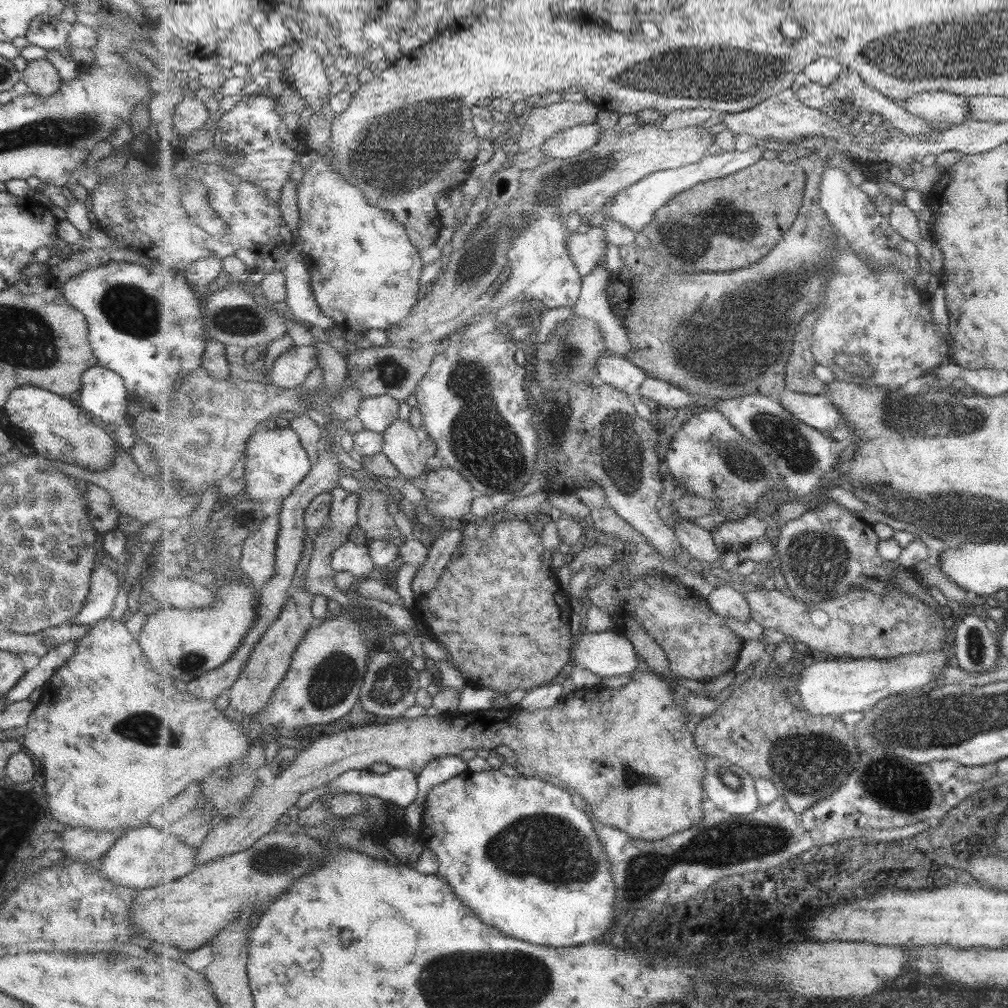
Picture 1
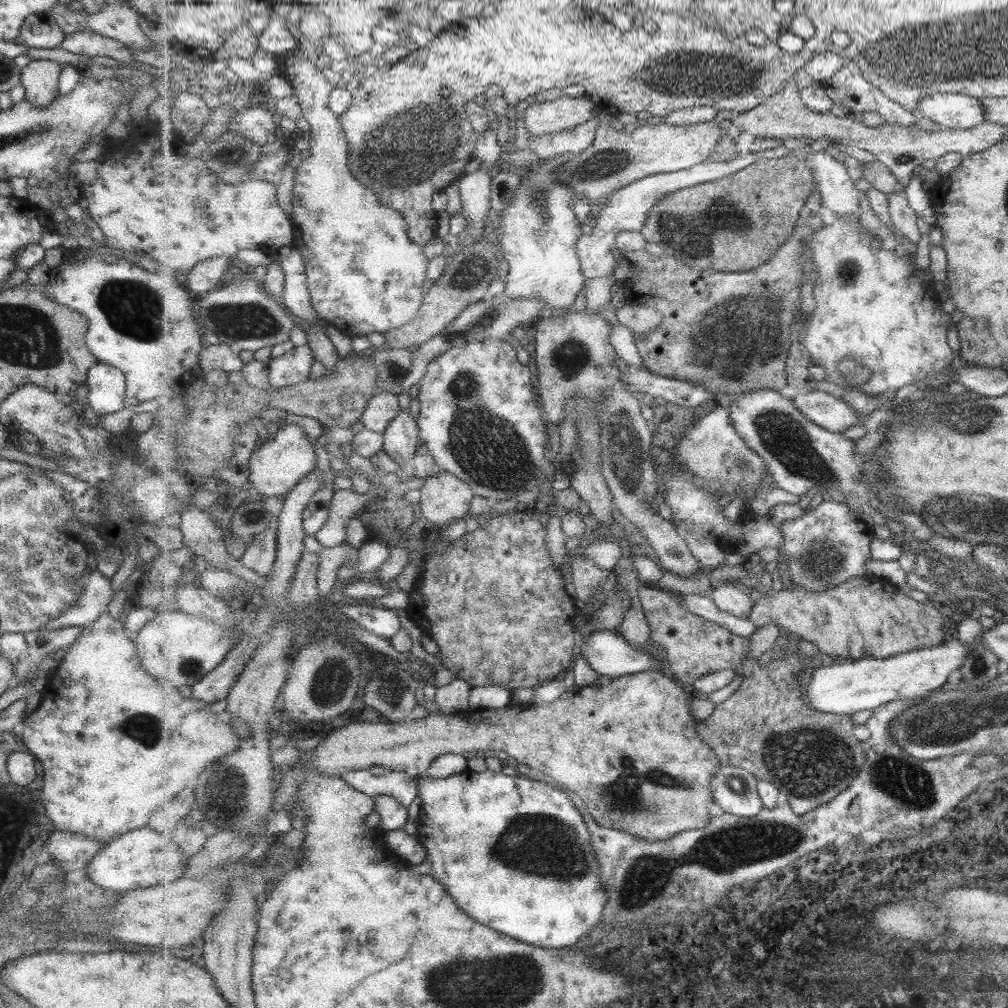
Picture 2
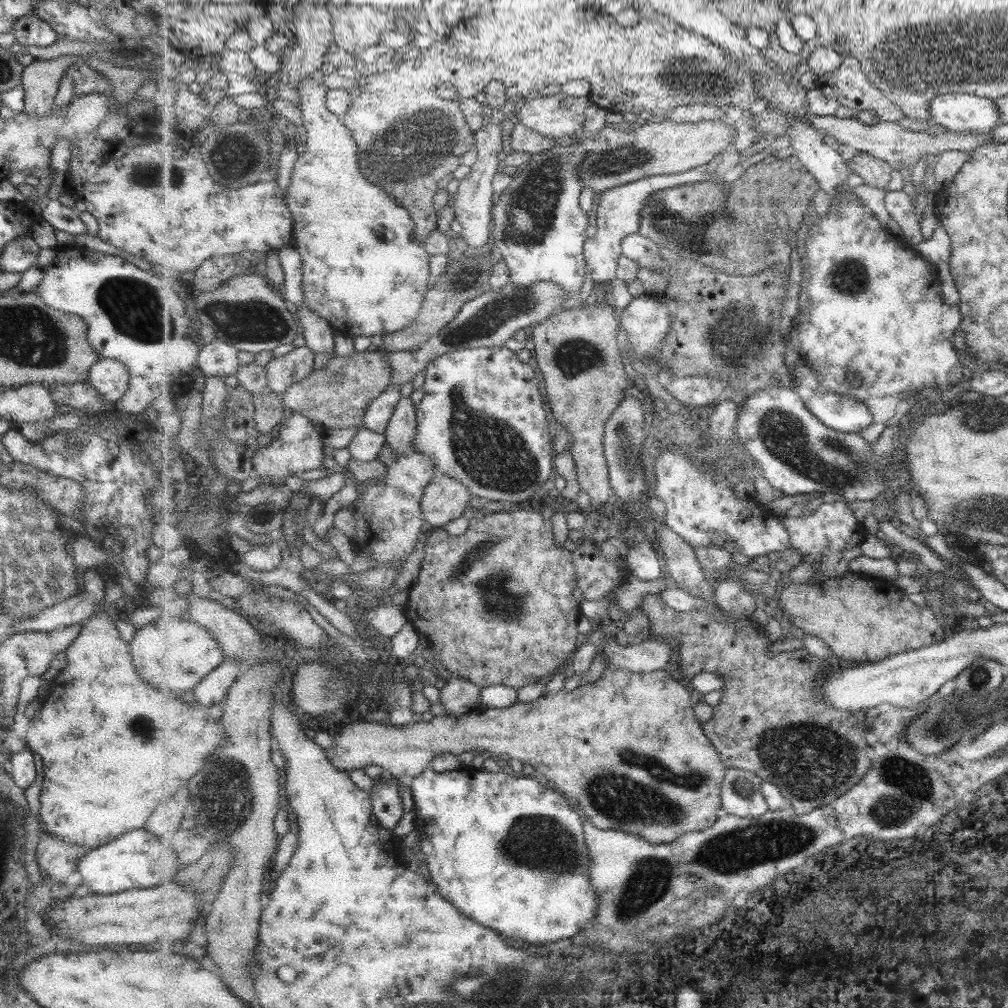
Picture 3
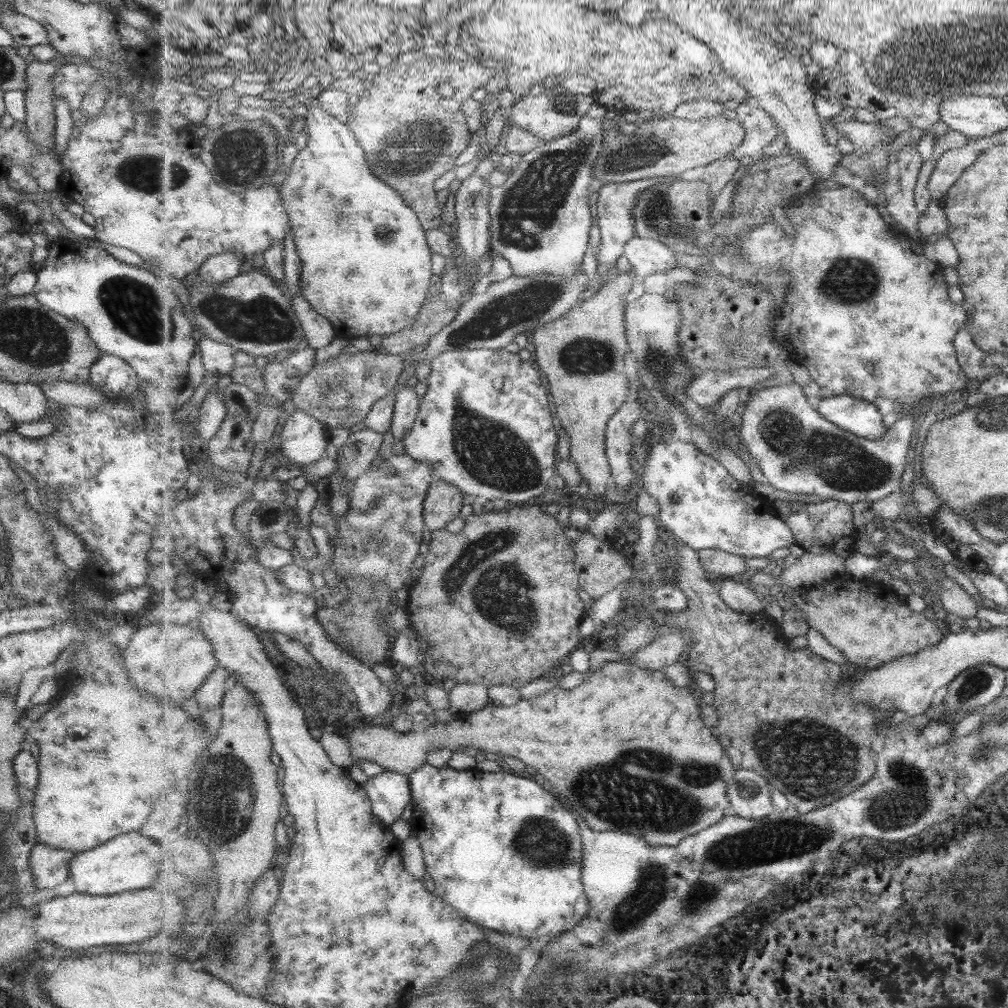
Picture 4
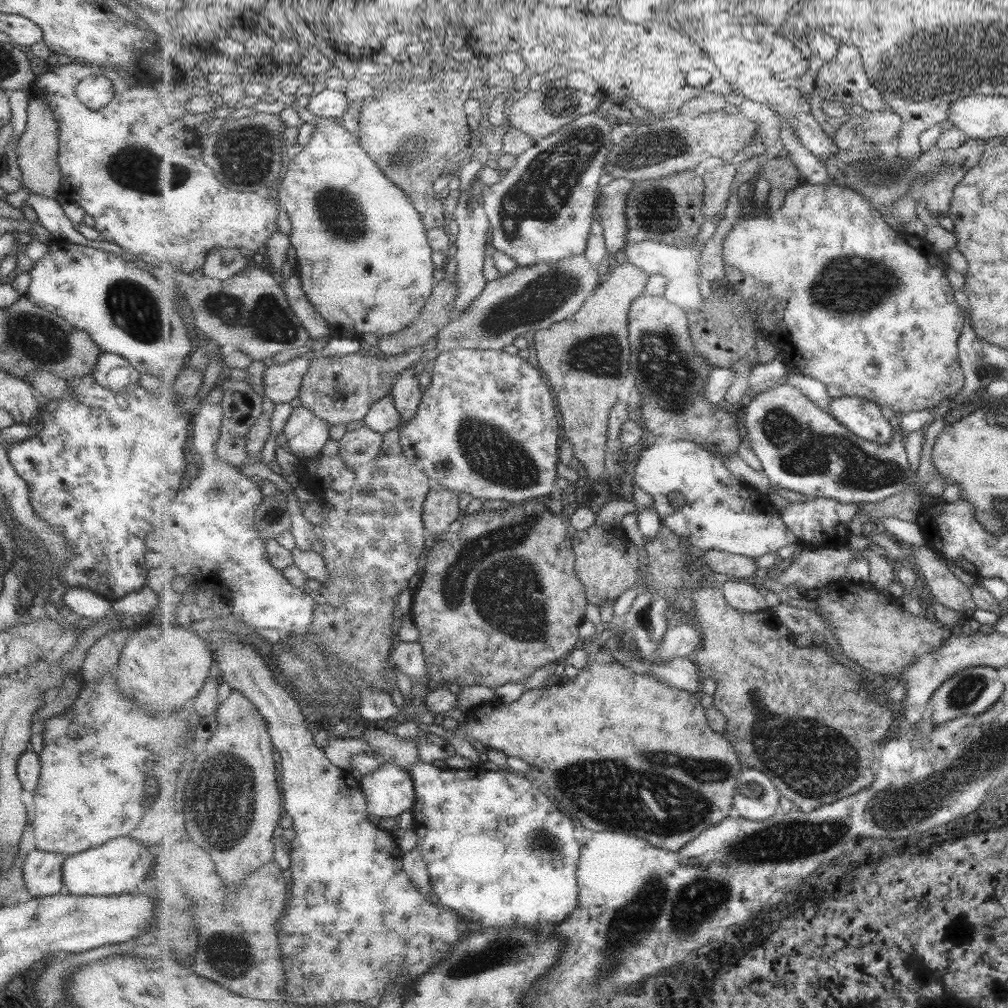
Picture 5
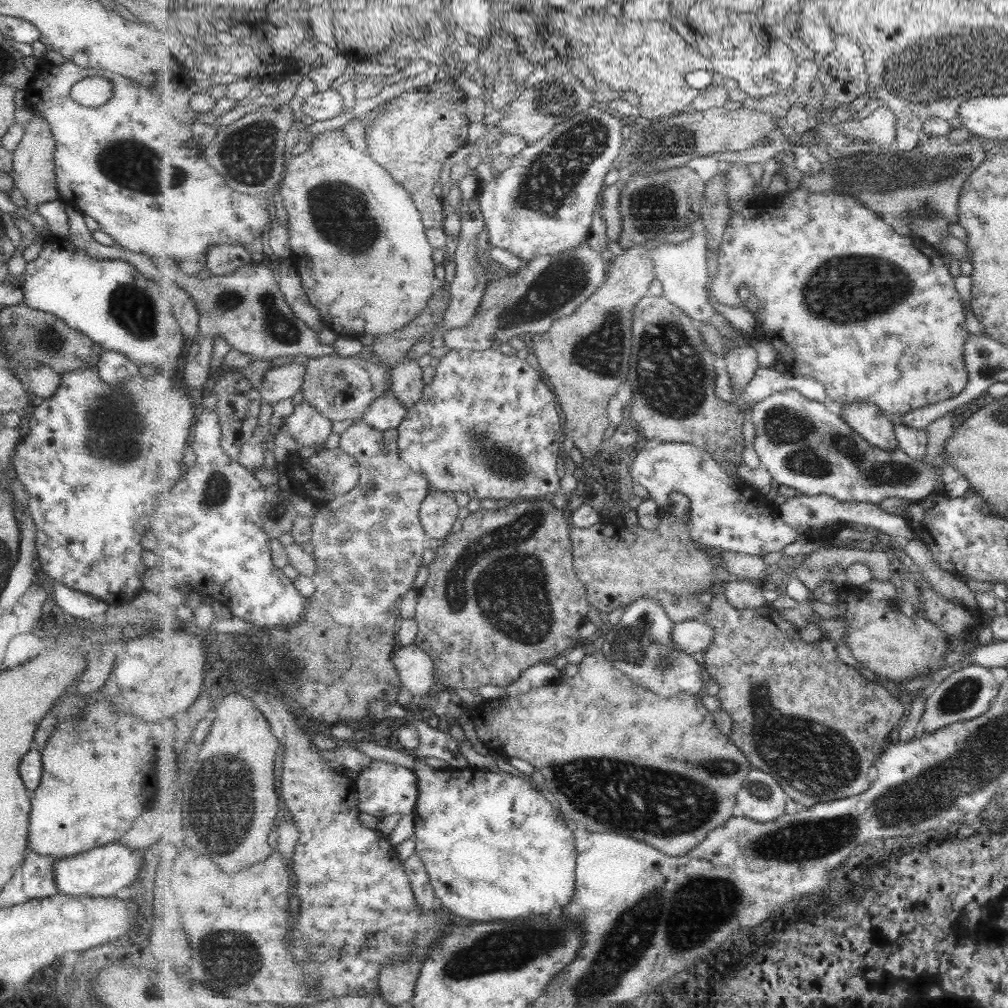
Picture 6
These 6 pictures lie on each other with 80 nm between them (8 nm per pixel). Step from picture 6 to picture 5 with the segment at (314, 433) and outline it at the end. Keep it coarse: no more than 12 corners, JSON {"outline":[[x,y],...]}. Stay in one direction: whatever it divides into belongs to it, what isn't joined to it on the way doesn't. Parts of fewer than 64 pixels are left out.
{"outline":[[297,407],[284,435],[294,458],[315,460],[331,424]]}

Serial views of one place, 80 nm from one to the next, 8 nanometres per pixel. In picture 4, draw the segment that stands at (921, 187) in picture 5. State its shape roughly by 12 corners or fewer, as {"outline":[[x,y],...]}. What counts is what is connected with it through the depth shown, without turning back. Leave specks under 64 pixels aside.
{"outline":[[979,139],[940,156],[927,188],[942,202],[978,158]]}

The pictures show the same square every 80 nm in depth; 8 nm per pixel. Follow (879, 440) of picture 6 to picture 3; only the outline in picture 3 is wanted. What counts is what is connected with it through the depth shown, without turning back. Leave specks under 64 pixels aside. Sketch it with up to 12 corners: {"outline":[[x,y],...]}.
{"outline":[[828,392],[804,401],[823,424],[857,433],[873,424],[860,399]]}

